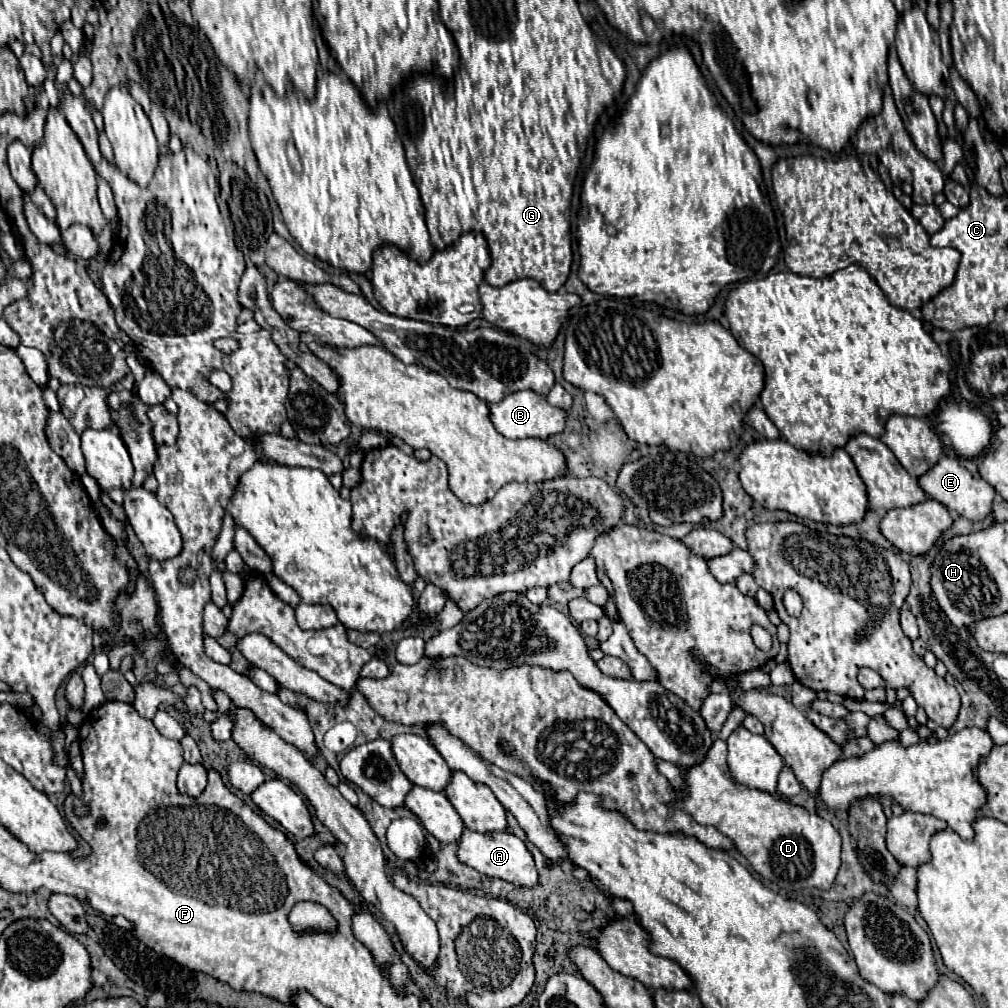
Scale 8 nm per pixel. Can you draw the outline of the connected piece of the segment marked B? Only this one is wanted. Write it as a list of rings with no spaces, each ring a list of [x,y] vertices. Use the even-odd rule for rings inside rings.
[[[517,391],[507,395],[501,403],[491,405],[491,419],[495,423],[495,429],[507,437],[507,439],[525,439],[525,437],[539,437],[547,439],[559,431],[563,431],[567,423],[567,413],[551,403],[535,391]]]

